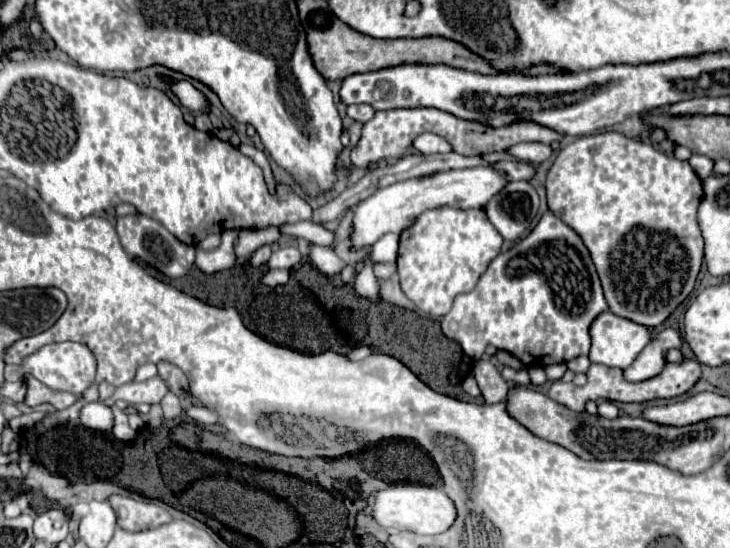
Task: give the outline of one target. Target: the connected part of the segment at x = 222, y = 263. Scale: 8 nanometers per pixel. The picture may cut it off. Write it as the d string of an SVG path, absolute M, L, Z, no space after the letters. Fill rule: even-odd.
M226 231L222 233L220 247L212 251L204 251L196 247L196 267L204 273L218 273L224 269L232 269L236 265L236 253L234 253L234 239L238 237L238 231Z

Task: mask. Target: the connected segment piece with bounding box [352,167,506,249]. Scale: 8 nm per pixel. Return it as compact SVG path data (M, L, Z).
M472 167L472 169L454 169L454 171L440 171L424 177L414 177L408 181L398 181L384 189L378 189L372 197L358 203L354 211L354 229L352 229L352 243L356 249L372 247L382 235L386 233L402 233L412 225L418 215L428 209L436 207L484 207L488 197L494 197L506 179L502 173L496 173L492 167Z

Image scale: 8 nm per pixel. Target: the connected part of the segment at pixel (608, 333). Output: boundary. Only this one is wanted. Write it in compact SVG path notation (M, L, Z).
M608 311L592 323L590 361L626 369L650 341L652 335L644 325Z

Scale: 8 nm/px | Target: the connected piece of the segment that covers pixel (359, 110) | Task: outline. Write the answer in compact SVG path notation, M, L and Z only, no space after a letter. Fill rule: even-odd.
M348 105L348 107L346 107L346 113L348 113L348 117L352 117L354 121L366 123L376 111L374 111L370 105Z

